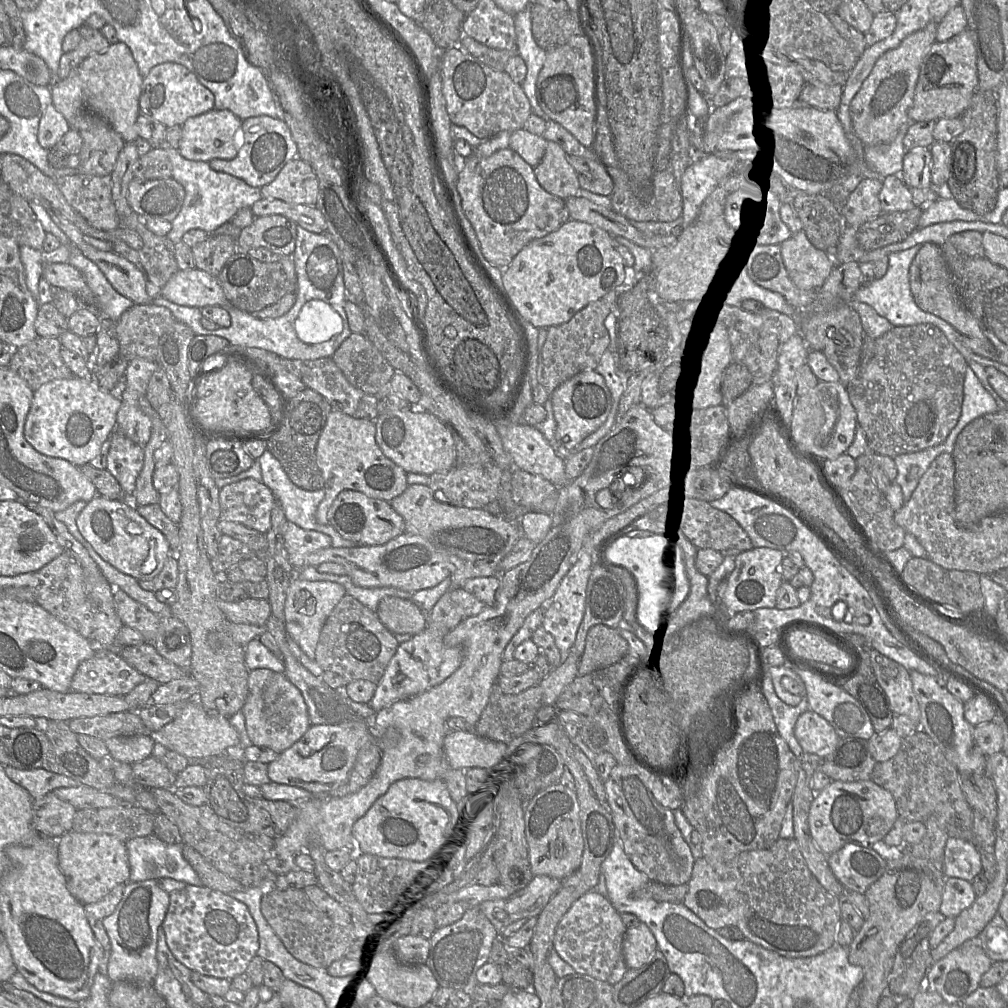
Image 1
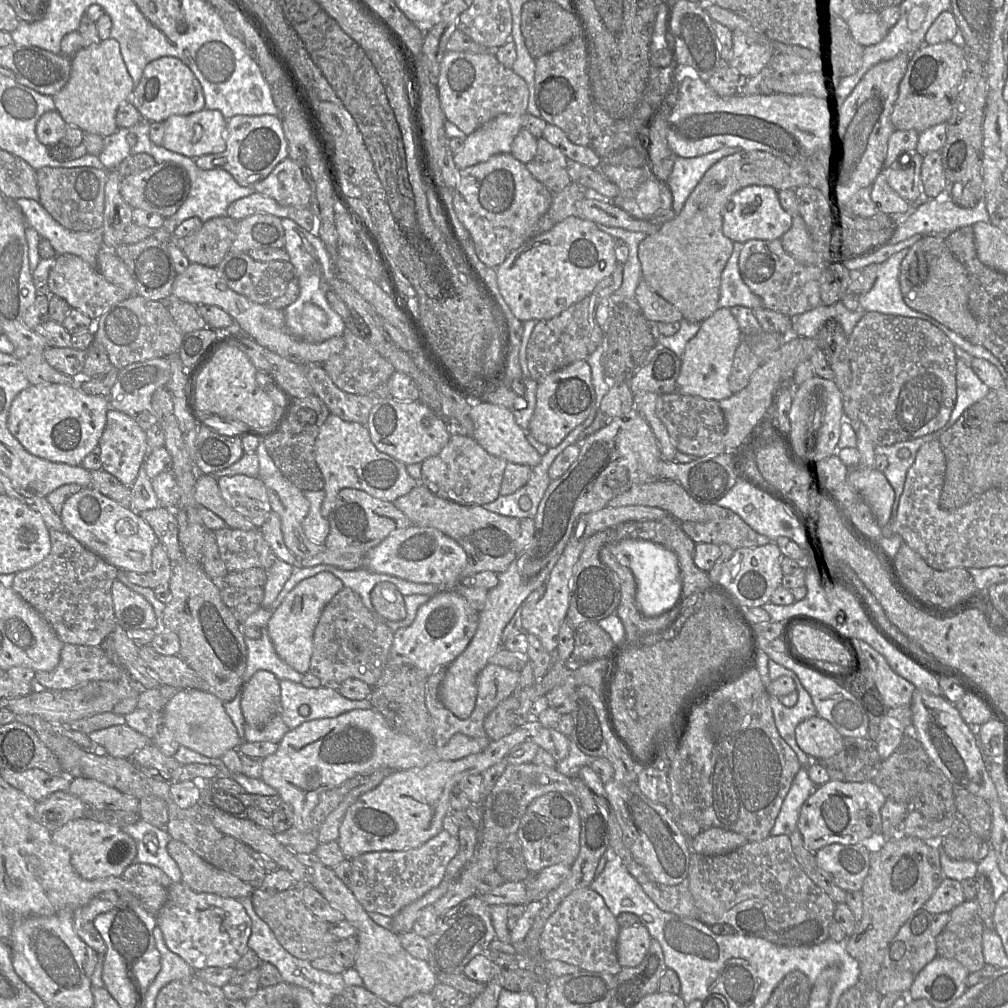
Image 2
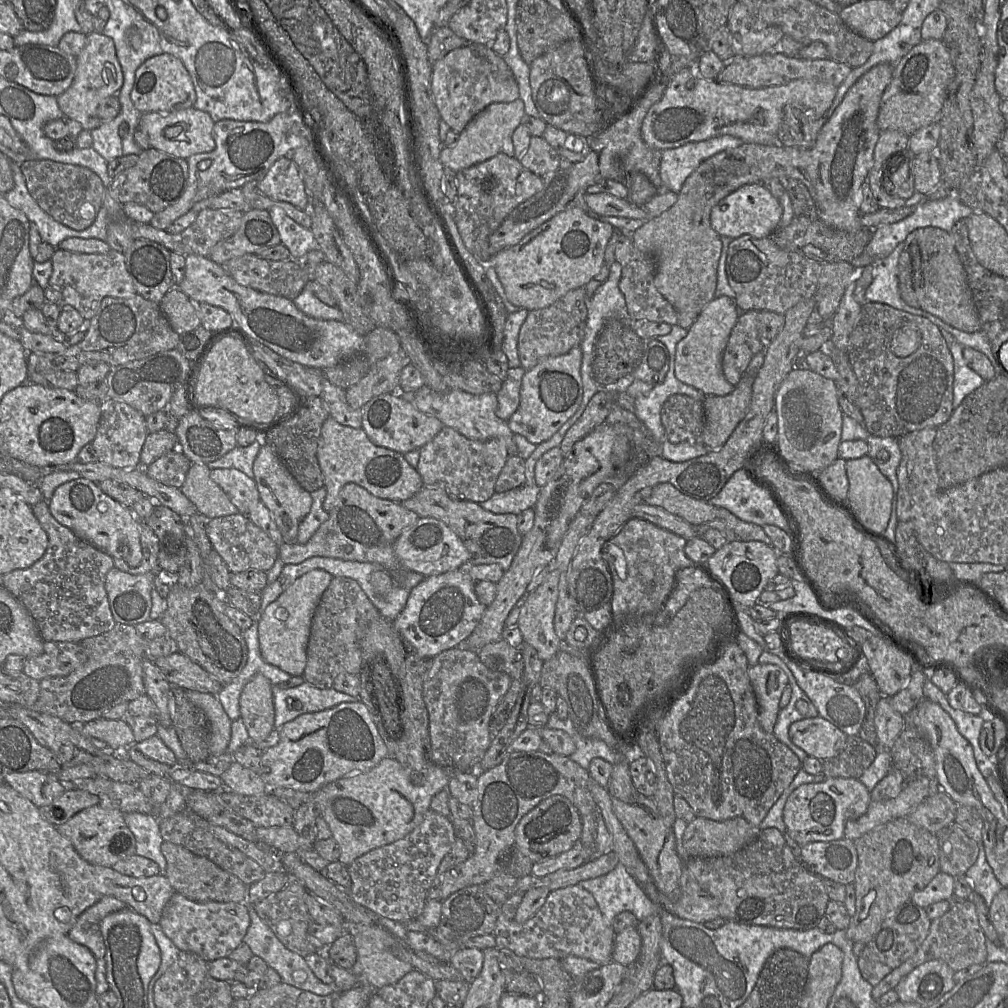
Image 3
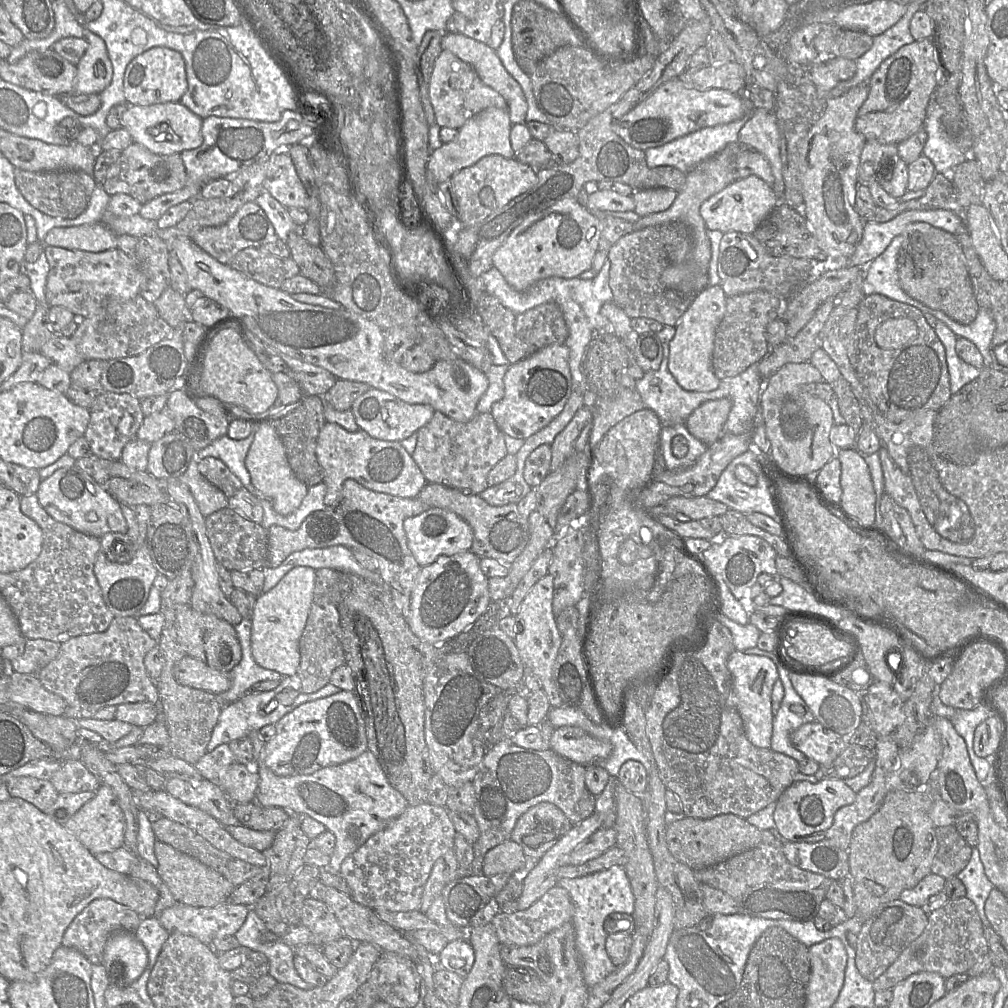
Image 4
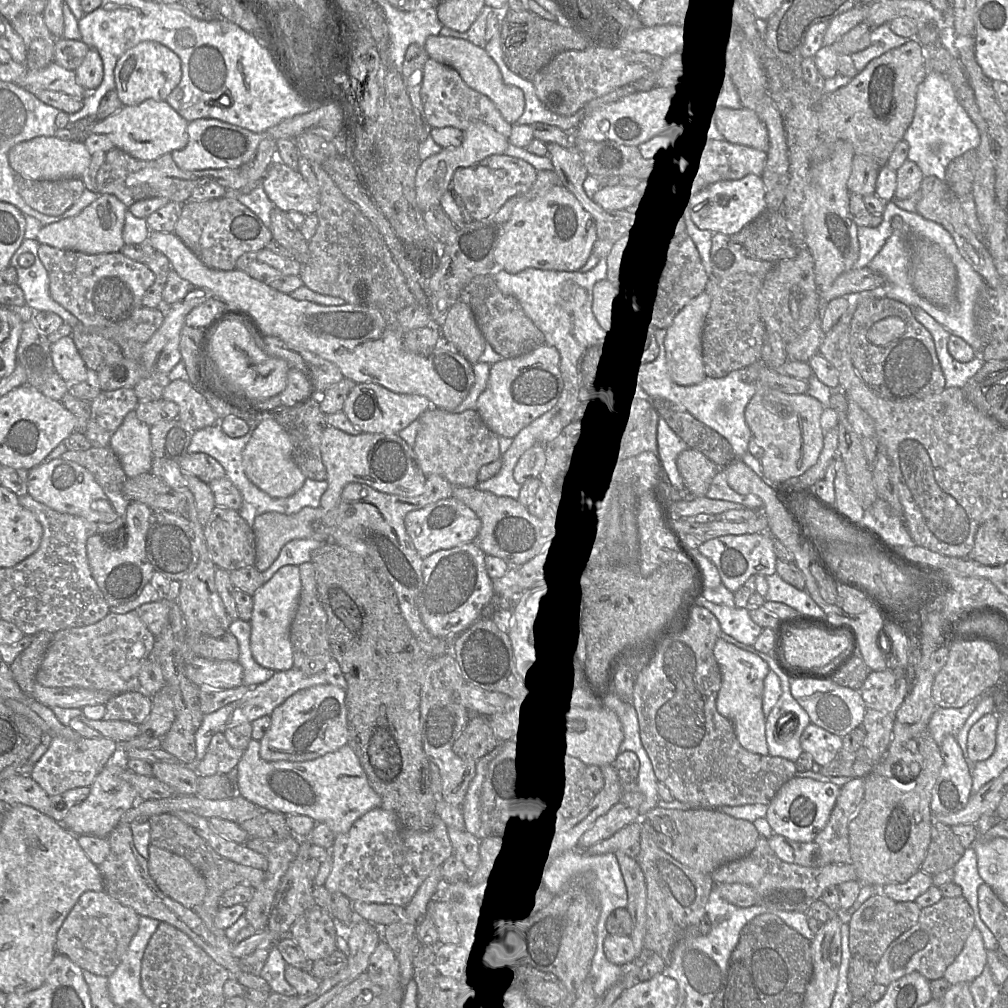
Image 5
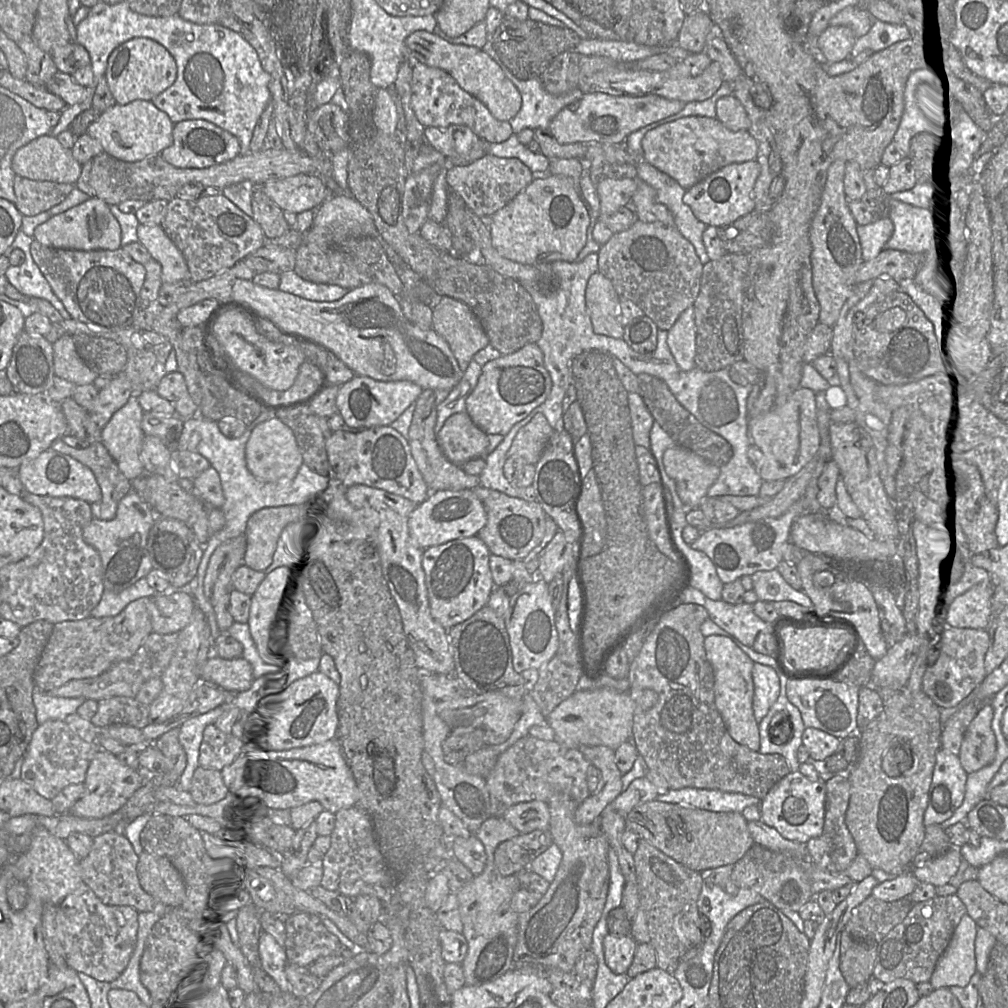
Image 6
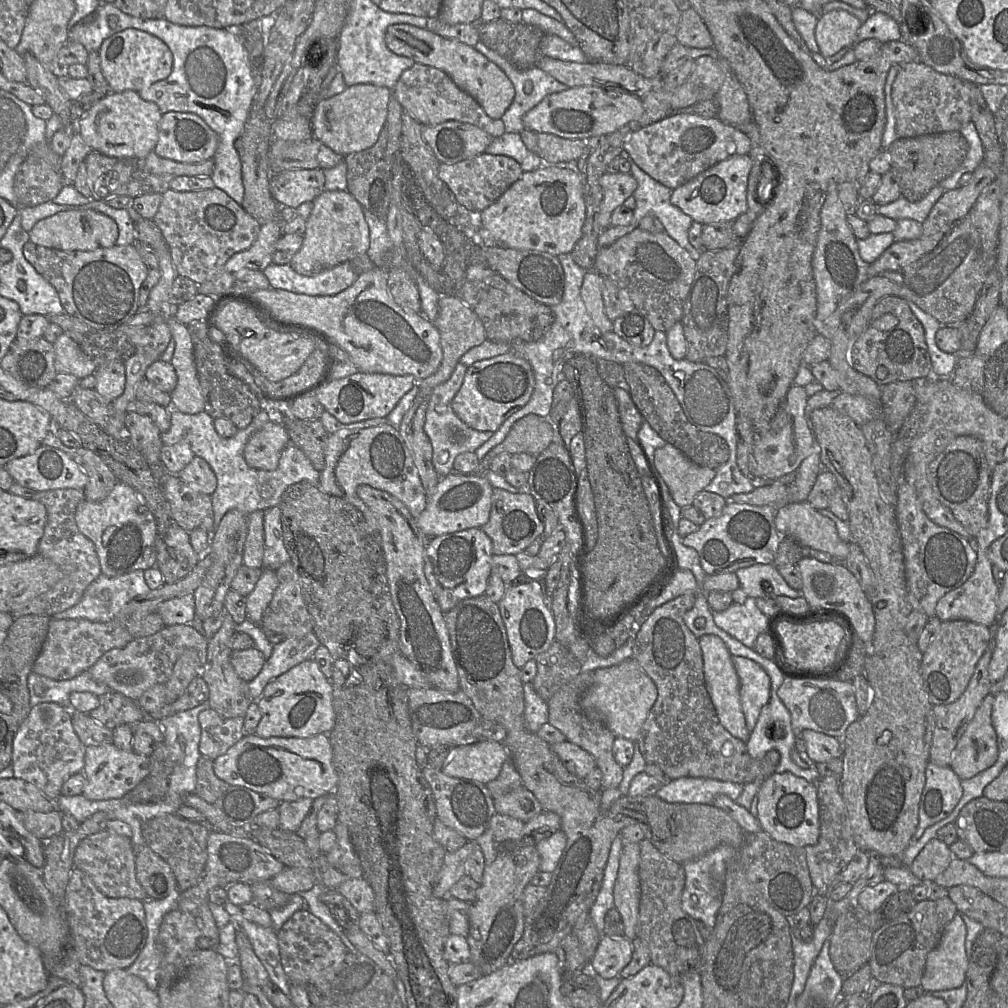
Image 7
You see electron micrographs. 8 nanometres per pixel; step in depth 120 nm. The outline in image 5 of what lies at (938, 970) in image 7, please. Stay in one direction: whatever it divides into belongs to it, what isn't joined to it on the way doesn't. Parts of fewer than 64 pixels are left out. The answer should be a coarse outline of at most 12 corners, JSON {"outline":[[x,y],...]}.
{"outline":[[975,927],[943,979],[970,983],[984,970],[987,950]]}

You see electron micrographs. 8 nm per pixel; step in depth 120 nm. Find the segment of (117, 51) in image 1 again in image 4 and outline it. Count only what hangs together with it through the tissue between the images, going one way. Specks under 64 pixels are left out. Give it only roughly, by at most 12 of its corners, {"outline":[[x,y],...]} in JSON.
{"outline":[[84,27],[88,48],[71,94],[99,94],[113,66],[100,36]]}

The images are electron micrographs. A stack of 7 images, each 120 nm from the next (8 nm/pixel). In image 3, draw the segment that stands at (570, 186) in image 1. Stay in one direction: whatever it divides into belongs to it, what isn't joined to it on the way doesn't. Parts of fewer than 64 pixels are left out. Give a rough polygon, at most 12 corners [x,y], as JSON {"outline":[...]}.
{"outline":[[532,136],[519,159],[543,177],[558,169],[561,156],[543,137]]}

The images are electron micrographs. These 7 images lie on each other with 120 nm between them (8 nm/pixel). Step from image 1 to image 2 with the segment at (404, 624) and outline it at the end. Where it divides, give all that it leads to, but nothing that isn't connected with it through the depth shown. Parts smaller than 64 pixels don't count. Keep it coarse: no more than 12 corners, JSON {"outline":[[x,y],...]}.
{"outline":[[377,583],[371,601],[388,620],[406,616],[404,596],[393,583]]}

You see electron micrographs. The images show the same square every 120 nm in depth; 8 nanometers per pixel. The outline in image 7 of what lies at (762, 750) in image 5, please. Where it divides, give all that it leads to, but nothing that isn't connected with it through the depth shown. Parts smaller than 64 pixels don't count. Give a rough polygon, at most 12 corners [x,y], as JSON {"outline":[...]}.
{"outline":[[712,634],[699,638],[704,679],[717,716],[749,740],[732,654]]}

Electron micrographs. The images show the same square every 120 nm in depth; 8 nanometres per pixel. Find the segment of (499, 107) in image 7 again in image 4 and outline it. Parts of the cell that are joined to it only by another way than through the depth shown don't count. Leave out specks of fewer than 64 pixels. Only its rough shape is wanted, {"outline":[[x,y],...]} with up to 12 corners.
{"outline":[[445,33],[443,51],[471,65],[507,102],[511,123],[524,124],[527,102],[496,51]]}

